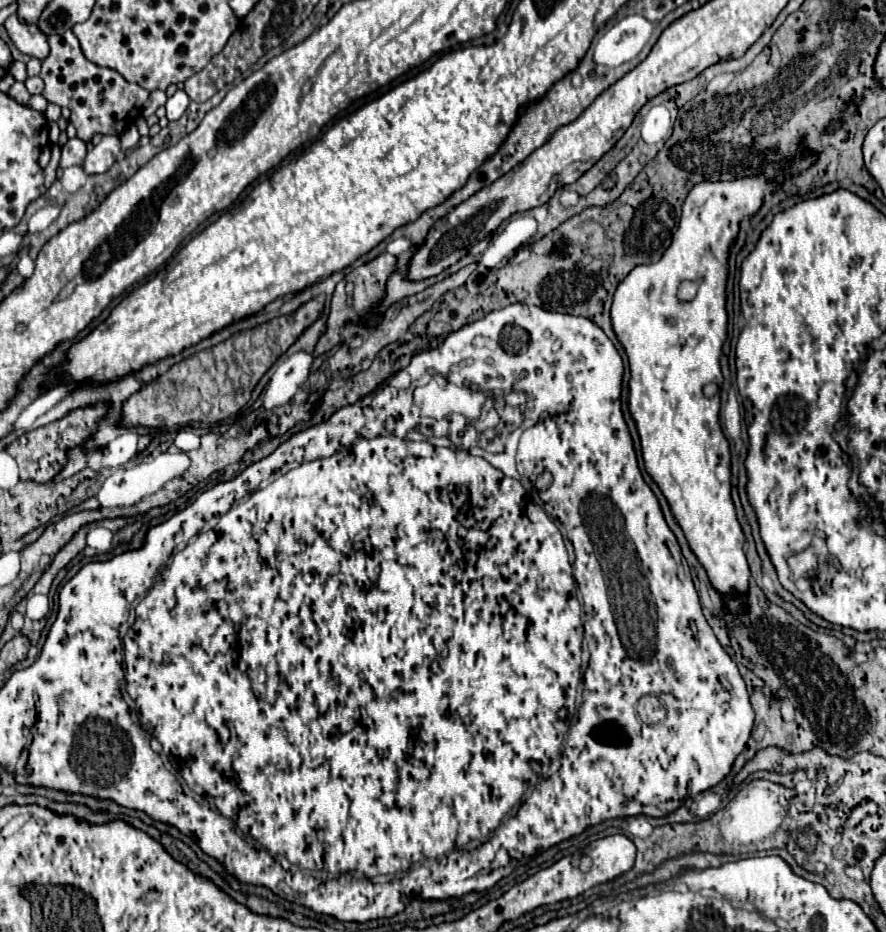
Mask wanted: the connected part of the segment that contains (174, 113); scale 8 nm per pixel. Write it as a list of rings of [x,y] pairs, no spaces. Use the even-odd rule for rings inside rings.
[[[180,89],[172,97],[168,97],[168,101],[166,101],[166,117],[168,117],[168,121],[180,119],[184,115],[188,103],[190,103],[188,95],[184,91],[180,91]]]

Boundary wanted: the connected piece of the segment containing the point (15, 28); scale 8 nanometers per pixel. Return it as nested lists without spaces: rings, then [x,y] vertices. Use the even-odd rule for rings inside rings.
[[[16,14],[10,15],[4,23],[10,39],[14,41],[14,45],[36,59],[44,59],[48,55],[48,39],[44,33],[40,33],[40,29],[36,29],[36,25],[24,23],[20,21]]]

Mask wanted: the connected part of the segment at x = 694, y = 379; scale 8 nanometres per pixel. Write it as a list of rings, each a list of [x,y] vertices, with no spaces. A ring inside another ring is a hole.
[[[744,177],[736,181],[716,183],[706,181],[694,185],[682,205],[682,219],[676,237],[668,247],[668,253],[664,253],[658,263],[636,267],[618,285],[612,301],[614,333],[622,343],[630,365],[628,409],[640,435],[646,473],[654,479],[654,483],[666,497],[692,553],[706,569],[712,587],[718,593],[738,593],[740,601],[748,595],[750,569],[744,555],[744,535],[730,497],[730,447],[720,429],[720,397],[704,397],[702,387],[706,383],[722,384],[720,353],[728,327],[728,315],[724,309],[728,247],[738,235],[738,223],[744,217],[756,213],[764,197],[768,197],[774,189],[776,183],[764,181],[764,177]],[[682,281],[698,283],[698,293],[690,303],[680,303],[676,299],[676,291]]]

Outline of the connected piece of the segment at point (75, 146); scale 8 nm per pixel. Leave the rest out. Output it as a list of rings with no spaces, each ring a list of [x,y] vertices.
[[[78,137],[68,139],[68,143],[62,147],[62,159],[60,159],[60,167],[72,167],[72,165],[82,165],[86,157],[86,143],[80,141]]]

